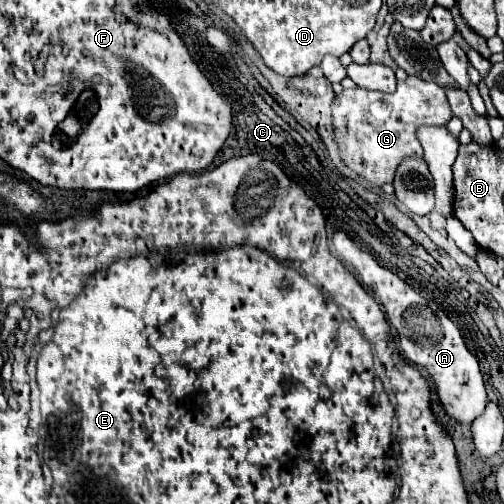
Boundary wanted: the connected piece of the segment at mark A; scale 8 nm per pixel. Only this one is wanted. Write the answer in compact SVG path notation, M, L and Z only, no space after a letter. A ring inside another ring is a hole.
M335 231L333 247L335 247L335 255L347 267L355 269L361 283L375 291L375 295L379 297L379 301L385 309L389 323L399 331L403 357L407 359L407 363L411 363L431 375L433 383L437 385L437 393L439 393L439 399L441 399L445 411L455 421L467 423L467 425L475 417L479 417L487 403L483 375L479 371L479 363L477 363L475 355L469 353L459 329L451 323L451 319L443 311L429 309L427 301L413 287L409 287L405 281L401 281L389 269L383 269L381 265L377 265L377 261L369 253L361 251L345 231Z

